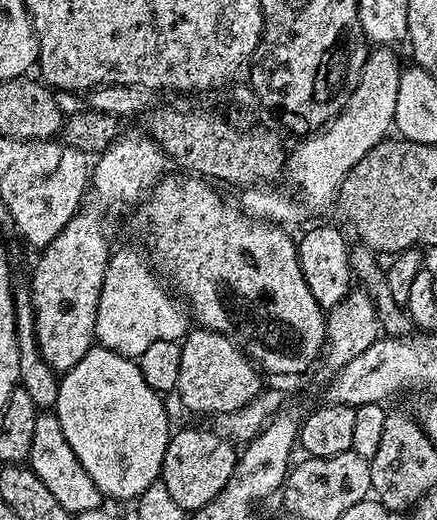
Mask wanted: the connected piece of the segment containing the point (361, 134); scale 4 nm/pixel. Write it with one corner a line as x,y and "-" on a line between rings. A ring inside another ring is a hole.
390,46
375,47
367,55
360,74
360,82
354,93
348,98
348,102
342,107
341,112
327,120
321,130
310,134
310,137
299,148
291,147
289,149
284,169
285,179
290,179
298,187
299,194
312,207
318,208
321,204
328,203
330,192
336,191
335,193
337,193
345,185
352,166
356,166
356,162
360,162
360,158
364,158
364,154
368,154
368,150
372,150
372,146
376,146
391,135
396,114
396,90
400,90
400,78
404,71
404,64
398,61
398,56
394,51
395,49

